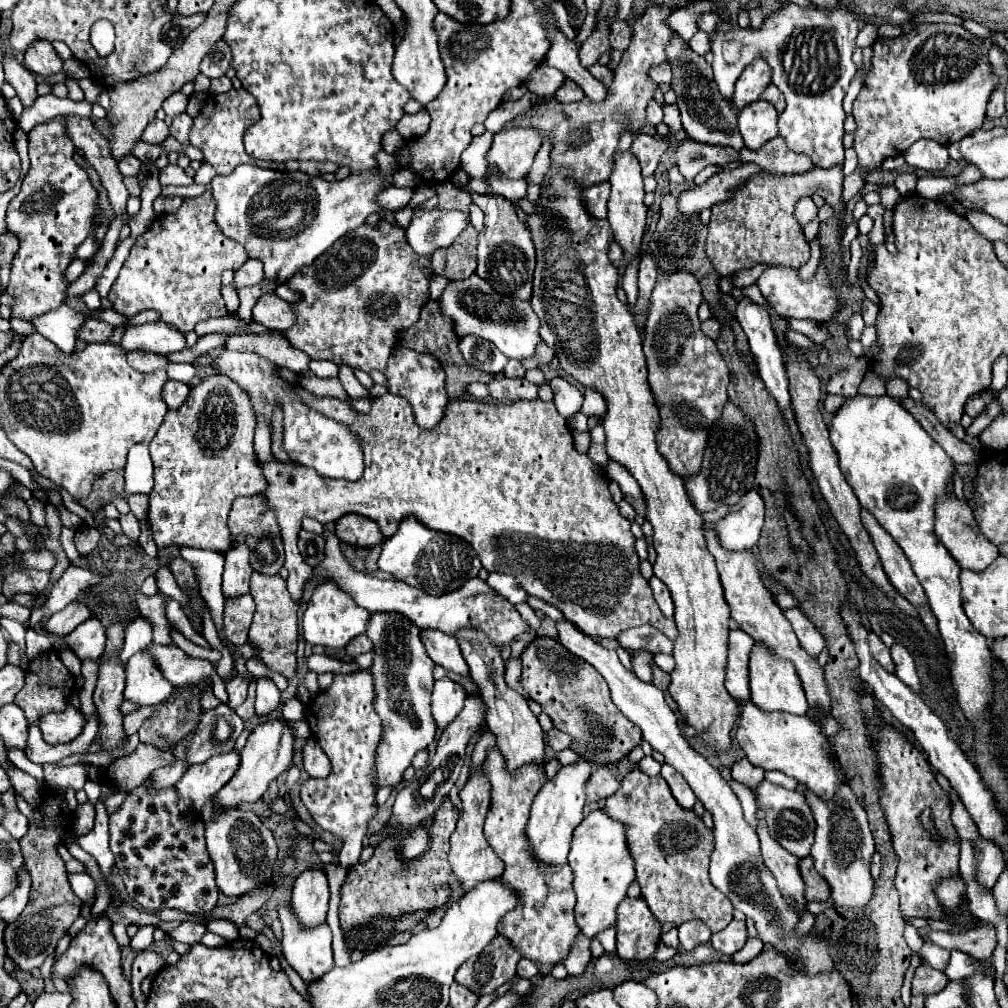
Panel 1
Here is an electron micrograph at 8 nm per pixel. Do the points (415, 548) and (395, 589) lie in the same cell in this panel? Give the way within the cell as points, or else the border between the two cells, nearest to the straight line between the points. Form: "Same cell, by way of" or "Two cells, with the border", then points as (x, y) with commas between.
Two cells, with the border (378, 570), (387, 572), (398, 580), (405, 582), (408, 586), (419, 588), (431, 595), (453, 592), (461, 588), (467, 579), (475, 578), (478, 575)

